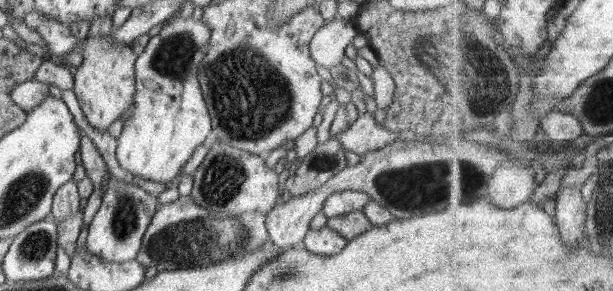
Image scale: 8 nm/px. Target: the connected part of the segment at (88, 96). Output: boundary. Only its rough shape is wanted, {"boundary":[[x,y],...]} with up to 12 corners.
{"boundary":[[80,40],[73,74],[90,126],[108,131],[133,104],[131,44]]}

